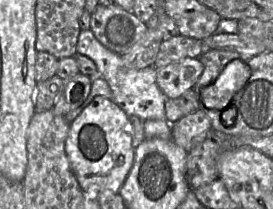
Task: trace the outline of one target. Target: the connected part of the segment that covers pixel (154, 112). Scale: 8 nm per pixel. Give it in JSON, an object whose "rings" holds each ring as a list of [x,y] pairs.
{"rings":[[[90,29],[81,30],[76,51],[78,54],[87,56],[95,62],[97,72],[88,75],[91,81],[93,82],[97,78],[105,79],[112,90],[112,100],[129,117],[137,116],[143,121],[167,120],[165,104],[169,98],[158,87],[157,71],[154,67],[150,66],[140,70],[127,67],[123,62],[122,56],[101,44]]]}

